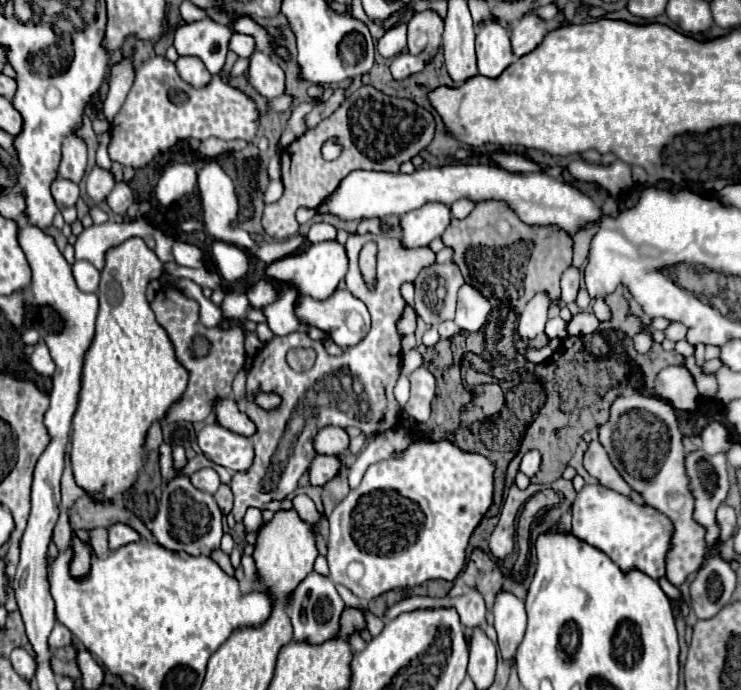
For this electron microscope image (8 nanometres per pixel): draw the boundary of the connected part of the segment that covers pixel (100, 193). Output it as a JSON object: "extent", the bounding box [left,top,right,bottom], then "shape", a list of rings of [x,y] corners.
{"extent":[86,168,114,202],"shape":[[[94,168],[88,174],[86,180],[86,192],[94,202],[102,202],[114,188],[114,176],[110,170],[102,170],[102,168]]]}

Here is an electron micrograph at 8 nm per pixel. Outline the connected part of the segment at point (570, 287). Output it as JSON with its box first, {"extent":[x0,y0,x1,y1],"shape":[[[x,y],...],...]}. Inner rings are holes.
{"extent":[562,266,580,304],"shape":[[[570,266],[562,276],[562,300],[564,300],[564,304],[570,304],[576,300],[578,286],[580,286],[580,272],[578,272],[578,268]]]}

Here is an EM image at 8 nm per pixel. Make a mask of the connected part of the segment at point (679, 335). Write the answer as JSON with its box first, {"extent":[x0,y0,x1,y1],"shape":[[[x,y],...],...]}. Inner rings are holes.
{"extent":[664,322,686,340],"shape":[[[674,322],[674,324],[670,324],[666,330],[664,330],[664,334],[666,334],[666,338],[670,338],[670,340],[684,340],[686,338],[686,326],[684,324],[678,324],[678,322]]]}

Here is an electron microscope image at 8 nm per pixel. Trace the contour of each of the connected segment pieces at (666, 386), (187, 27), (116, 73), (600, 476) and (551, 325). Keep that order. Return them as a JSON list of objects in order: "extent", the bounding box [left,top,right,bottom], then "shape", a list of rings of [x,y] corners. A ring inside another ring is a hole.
[{"extent":[654,366,698,410],"shape":[[[666,366],[656,376],[654,396],[670,402],[678,410],[694,410],[698,400],[698,390],[692,374],[686,368]]]},{"extent":[174,18,230,74],"shape":[[[210,18],[184,24],[174,32],[174,48],[180,56],[200,58],[210,74],[218,74],[228,52],[230,30]]]},{"extent":[104,58,134,122],"shape":[[[124,58],[120,64],[114,66],[112,70],[112,80],[110,80],[110,90],[108,96],[104,100],[104,114],[106,120],[112,122],[114,116],[118,114],[118,110],[124,104],[124,98],[132,86],[134,80],[134,70],[132,70],[132,62],[128,58]]]},{"extent":[584,440,630,496],"shape":[[[598,440],[588,442],[588,450],[584,454],[584,468],[590,476],[594,476],[602,486],[620,492],[624,496],[630,494],[630,486],[622,480],[622,476],[616,472],[616,468],[612,466],[610,458],[606,456],[606,450],[602,448],[602,444]]]},{"extent":[546,318,568,340],"shape":[[[552,318],[552,320],[548,320],[548,324],[546,324],[546,334],[548,334],[548,338],[558,338],[558,340],[564,340],[566,336],[568,336],[568,332],[566,332],[566,320],[562,320],[562,318]]]}]

